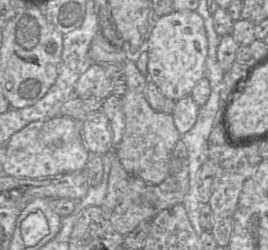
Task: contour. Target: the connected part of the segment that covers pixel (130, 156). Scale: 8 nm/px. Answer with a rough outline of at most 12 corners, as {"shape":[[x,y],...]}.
{"shape":[[98,31],[88,56],[122,64],[122,139],[113,147],[132,176],[159,185],[181,139],[172,114],[154,110],[148,79]]}

